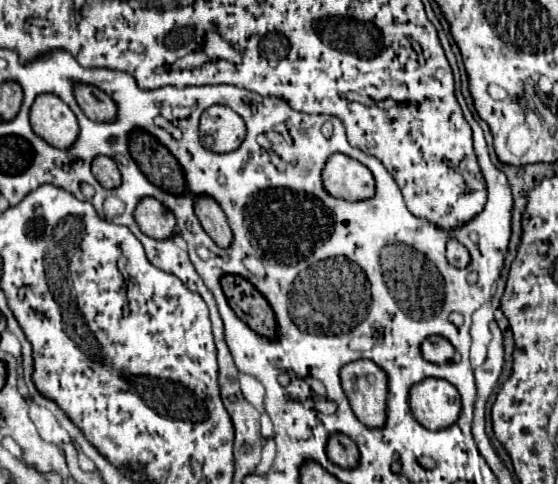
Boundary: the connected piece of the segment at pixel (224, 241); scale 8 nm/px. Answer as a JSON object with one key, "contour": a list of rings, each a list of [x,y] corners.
{"contour":[[[202,196],[196,200],[196,216],[200,220],[200,224],[204,226],[204,230],[208,232],[208,236],[220,246],[220,248],[228,248],[232,244],[232,230],[228,226],[226,214],[220,210],[218,202]]]}

